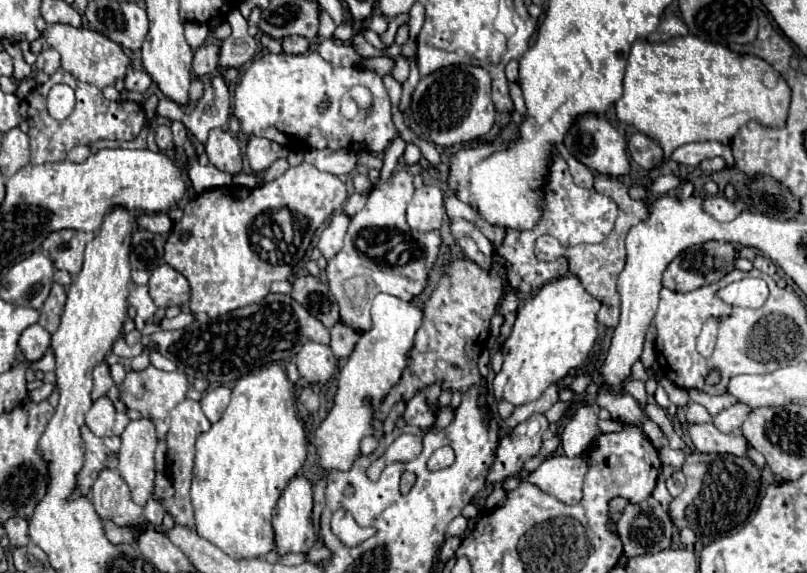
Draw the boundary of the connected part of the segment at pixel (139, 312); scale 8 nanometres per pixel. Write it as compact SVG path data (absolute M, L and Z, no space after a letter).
M134 286L130 294L130 304L136 308L136 320L144 320L144 326L154 322L156 304L148 294L148 286Z

